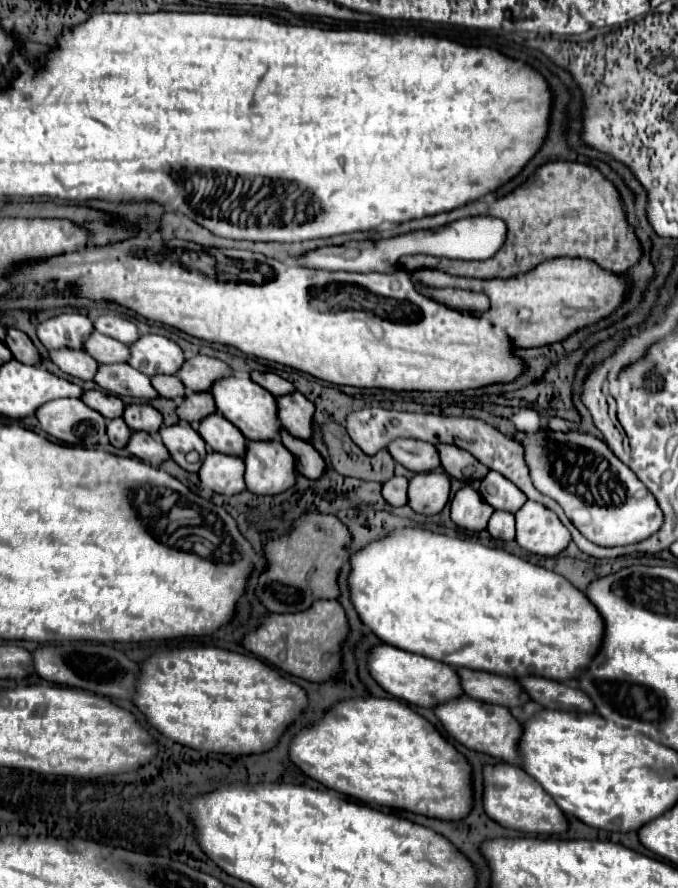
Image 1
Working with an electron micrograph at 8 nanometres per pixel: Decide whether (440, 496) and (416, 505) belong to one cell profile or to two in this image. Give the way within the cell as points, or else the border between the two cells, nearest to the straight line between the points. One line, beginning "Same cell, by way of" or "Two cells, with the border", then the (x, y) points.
Same cell, by way of (437, 490)

